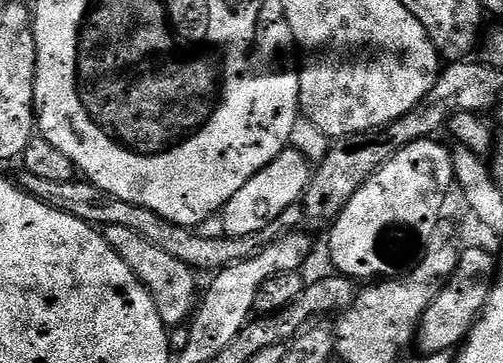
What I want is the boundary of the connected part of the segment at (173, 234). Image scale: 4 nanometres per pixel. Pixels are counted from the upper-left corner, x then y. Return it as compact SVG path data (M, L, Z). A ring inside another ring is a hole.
M21 173L18 178L18 185L25 190L34 200L54 208L58 212L66 212L66 216L74 216L78 220L88 222L97 228L119 224L122 228L130 228L130 232L138 232L142 240L150 240L162 252L174 256L174 260L182 260L182 264L191 266L197 272L215 272L224 270L227 266L241 262L242 260L260 253L269 246L271 242L277 242L280 237L289 232L296 232L301 229L304 222L304 214L300 208L293 208L282 212L282 216L274 219L266 228L254 232L250 236L219 236L220 238L207 238L195 229L187 226L179 226L162 216L158 212L150 212L150 208L142 208L138 204L130 204L126 200L118 200L118 196L110 196L102 188L98 188L93 182L87 180L42 180L39 176L30 176Z

